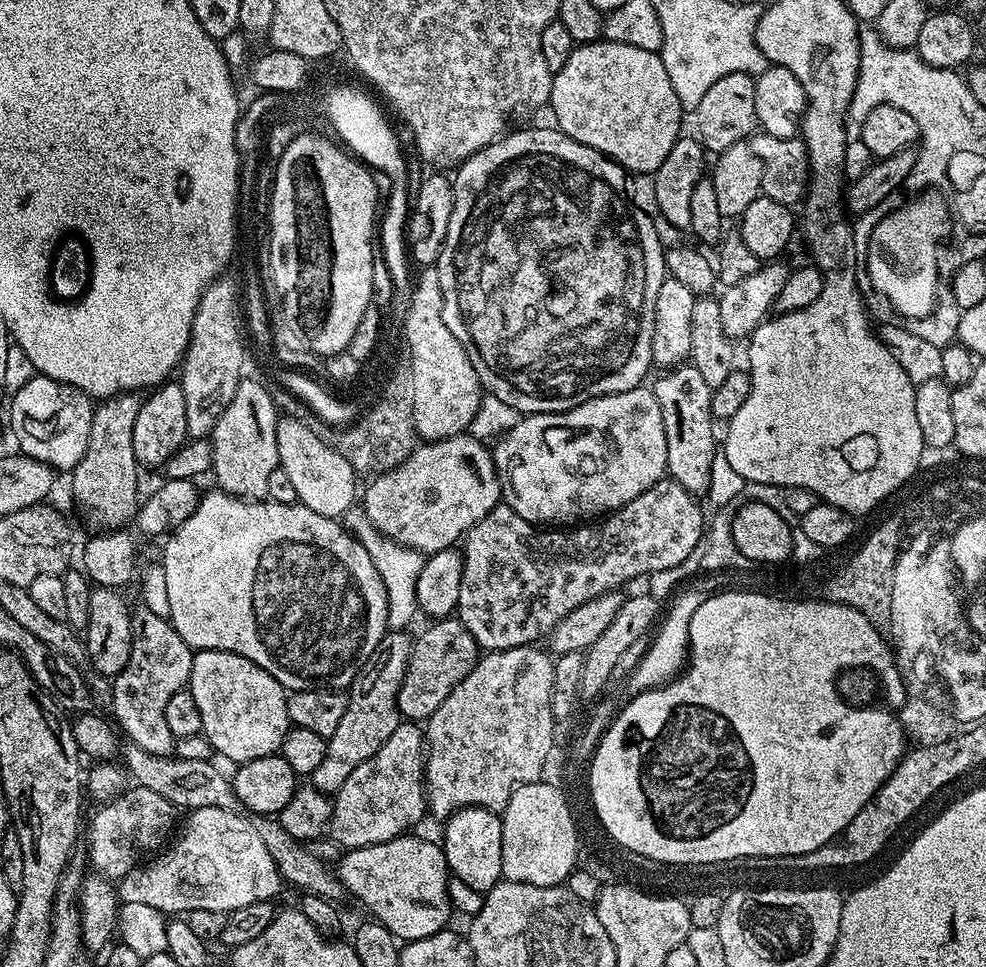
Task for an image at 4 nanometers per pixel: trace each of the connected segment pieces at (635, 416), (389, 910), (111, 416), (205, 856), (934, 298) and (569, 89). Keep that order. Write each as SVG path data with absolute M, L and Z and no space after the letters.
M641 386L626 390L622 394L606 394L590 398L565 412L537 412L525 415L509 432L495 441L492 448L492 461L496 463L496 473L500 475L500 490L503 503L513 508L526 522L537 526L576 526L593 519L592 512L611 514L617 508L634 502L638 494L650 490L658 481L665 479L668 463L666 462L666 426L662 426L662 410L658 410L658 398L654 398L651 387Z
M412 834L396 836L384 844L368 845L365 848L354 848L345 851L340 865L335 865L334 872L344 886L349 897L357 896L371 915L385 924L393 936L401 941L409 942L426 938L435 932L449 927L448 915L453 915L454 909L448 899L448 881L450 873L444 857L443 847L439 843L431 844L428 840L419 840Z
M122 392L118 396L101 399L92 416L92 425L88 428L88 445L84 453L79 453L72 475L72 496L78 507L84 511L84 520L97 533L109 533L115 529L123 529L133 523L137 513L138 501L142 493L136 487L140 484L140 472L134 454L134 418L138 418L138 410L142 403L136 392Z
M200 807L185 816L184 829L161 851L153 855L148 865L131 868L118 881L118 896L125 904L142 902L165 914L187 914L194 910L214 910L229 913L250 903L276 898L282 885L280 871L260 834L259 827L238 814L235 809Z
M938 188L924 191L918 200L908 202L875 221L864 273L875 292L903 319L926 318L932 313L938 301L938 282L942 280L936 261L936 244L940 244L940 238L950 240L953 234L954 216L952 224L950 204Z
M601 38L595 44L582 44L572 49L570 58L566 58L566 66L562 66L562 70L552 77L551 108L556 115L555 127L570 138L598 150L633 174L655 174L658 166L666 162L666 154L670 154L682 136L682 109L678 94L674 94L674 86L670 86L670 74L666 74L659 52L638 50L638 46L626 46L613 40Z

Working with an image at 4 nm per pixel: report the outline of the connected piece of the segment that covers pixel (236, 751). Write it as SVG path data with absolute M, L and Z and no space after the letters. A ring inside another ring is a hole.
M205 648L197 651L192 657L187 689L194 694L194 702L198 705L198 711L202 713L202 735L208 739L217 757L225 756L226 759L233 760L233 765L239 766L254 758L279 753L290 727L289 693L274 677L266 674L266 670L233 652Z

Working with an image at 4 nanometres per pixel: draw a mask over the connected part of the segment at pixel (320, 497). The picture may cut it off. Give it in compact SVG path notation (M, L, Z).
M312 431L307 433L307 437L308 452L281 451L278 466L282 470L286 470L290 483L294 485L294 494L299 503L314 510L314 514L333 518L343 517L344 513L357 503L356 481L358 481L358 475L350 462L327 439L319 437Z

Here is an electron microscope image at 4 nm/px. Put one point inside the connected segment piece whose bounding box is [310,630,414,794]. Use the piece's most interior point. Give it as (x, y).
(372, 715)

